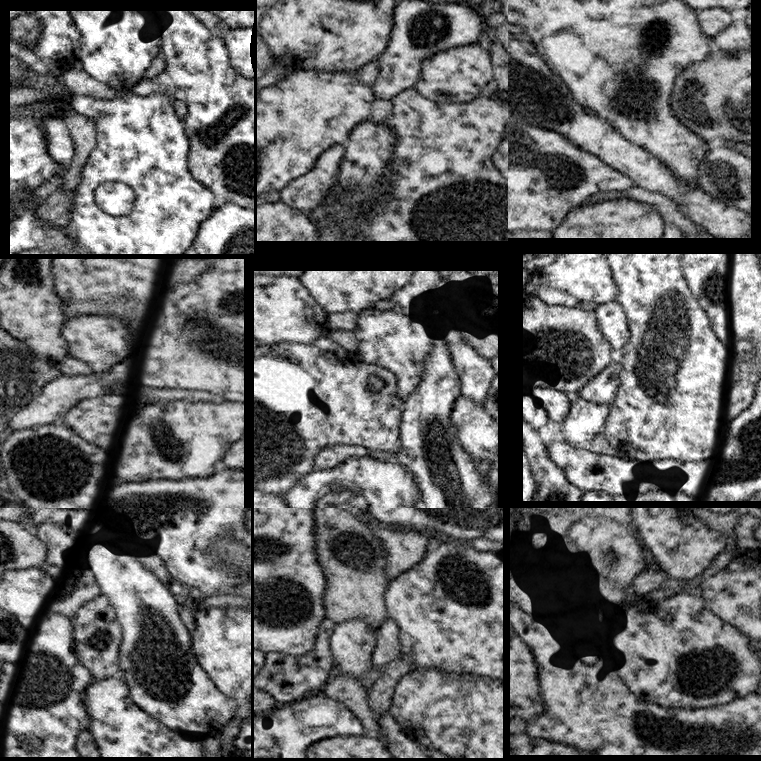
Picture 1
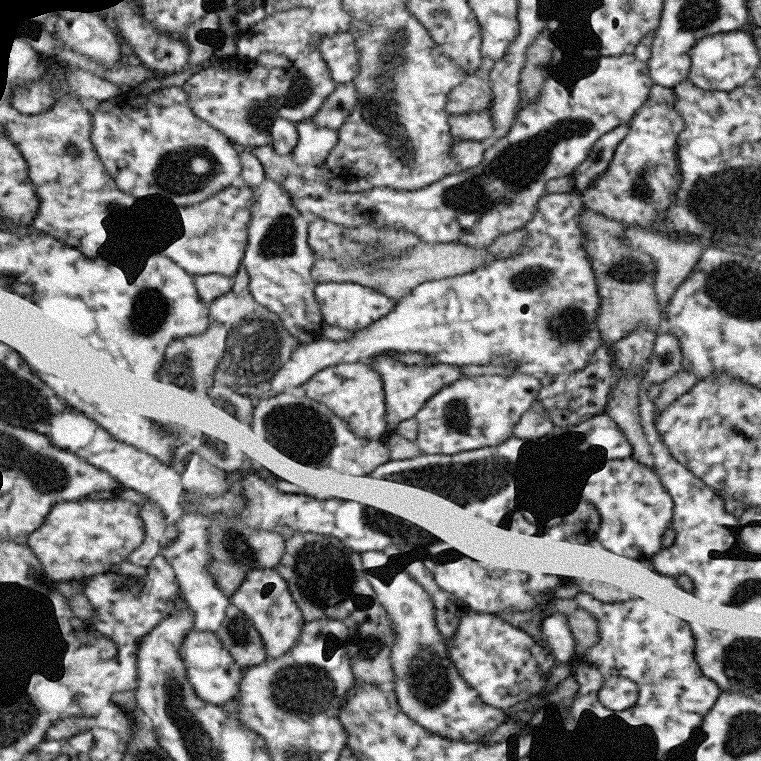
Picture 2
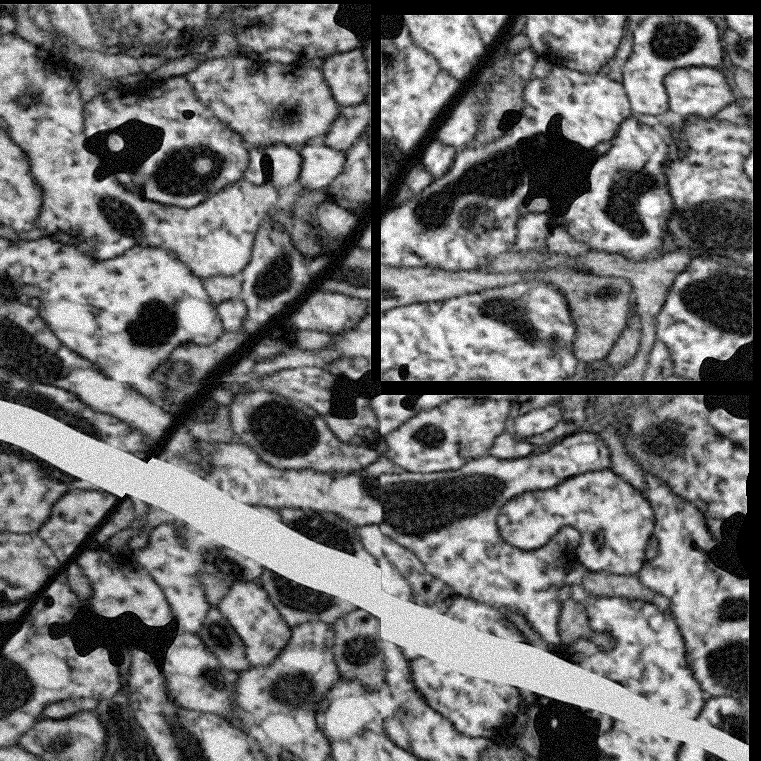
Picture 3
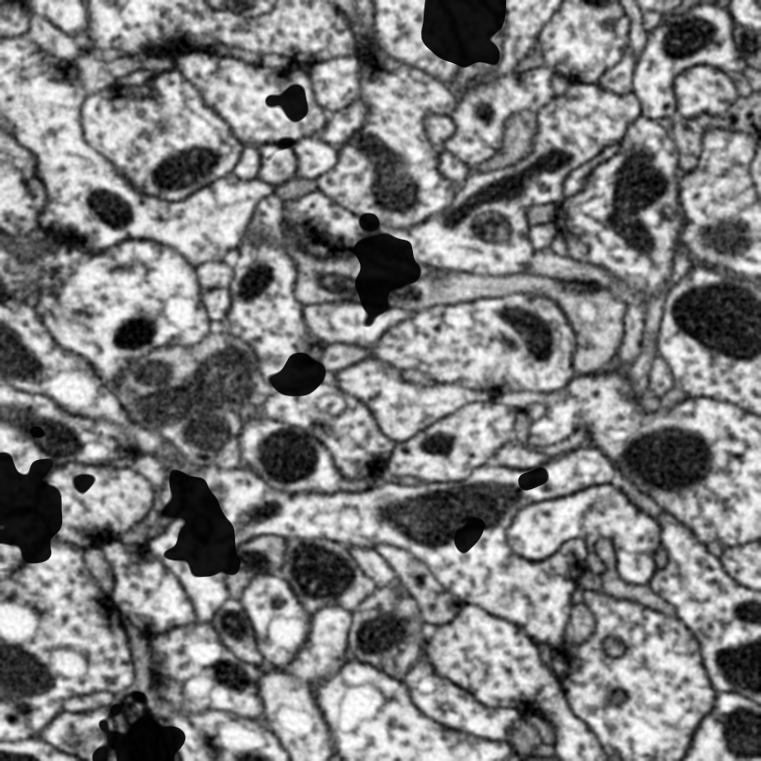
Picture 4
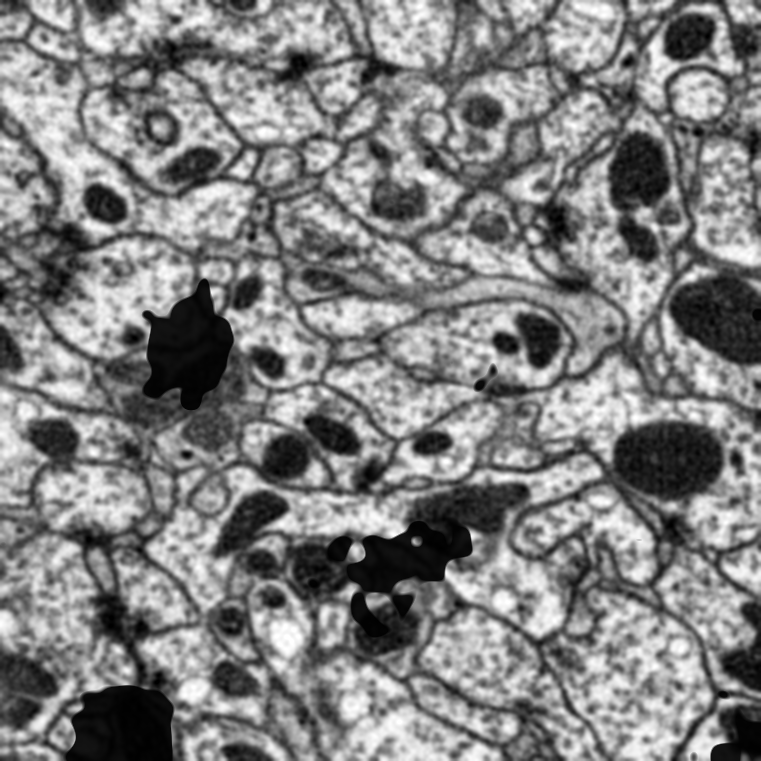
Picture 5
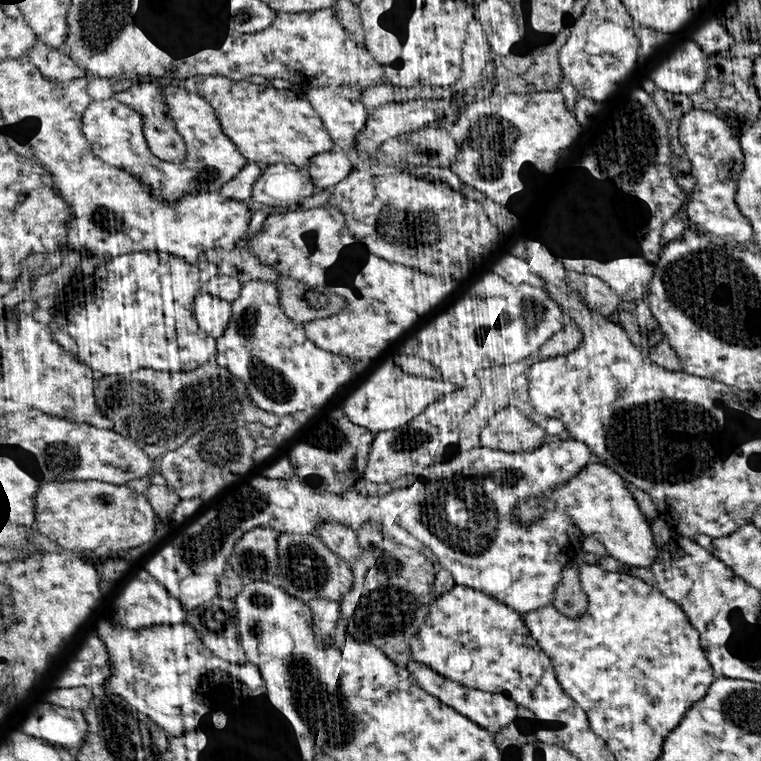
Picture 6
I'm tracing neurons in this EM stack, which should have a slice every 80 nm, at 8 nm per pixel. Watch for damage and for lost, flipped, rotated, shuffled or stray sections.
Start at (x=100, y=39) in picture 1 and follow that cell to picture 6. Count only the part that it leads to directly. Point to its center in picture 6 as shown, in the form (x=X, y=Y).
(x=599, y=499)

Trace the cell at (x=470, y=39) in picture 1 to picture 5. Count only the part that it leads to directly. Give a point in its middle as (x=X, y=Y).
(x=700, y=36)

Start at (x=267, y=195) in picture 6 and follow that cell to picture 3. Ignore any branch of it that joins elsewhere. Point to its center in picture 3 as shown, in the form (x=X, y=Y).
(x=286, y=162)

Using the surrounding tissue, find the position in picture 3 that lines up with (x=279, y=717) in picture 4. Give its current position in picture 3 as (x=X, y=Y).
(x=264, y=724)

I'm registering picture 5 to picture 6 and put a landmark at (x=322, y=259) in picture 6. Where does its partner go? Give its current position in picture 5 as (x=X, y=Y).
(x=317, y=240)

